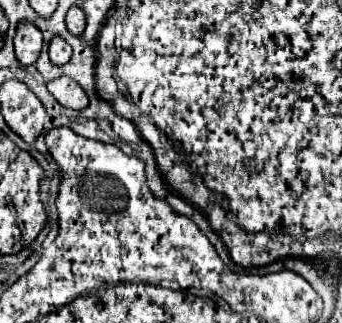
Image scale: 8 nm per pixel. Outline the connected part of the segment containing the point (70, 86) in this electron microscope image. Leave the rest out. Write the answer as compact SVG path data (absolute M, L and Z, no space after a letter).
M60 77L60 79L50 81L48 83L48 91L64 107L70 107L70 109L86 109L88 107L88 95L70 77Z

